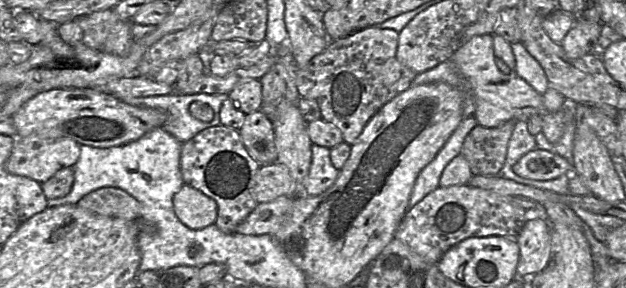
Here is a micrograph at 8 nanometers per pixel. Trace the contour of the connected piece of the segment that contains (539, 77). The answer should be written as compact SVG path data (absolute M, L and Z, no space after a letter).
M512 43L511 46L516 62L516 75L527 81L538 93L545 93L550 86L541 64L522 43Z

